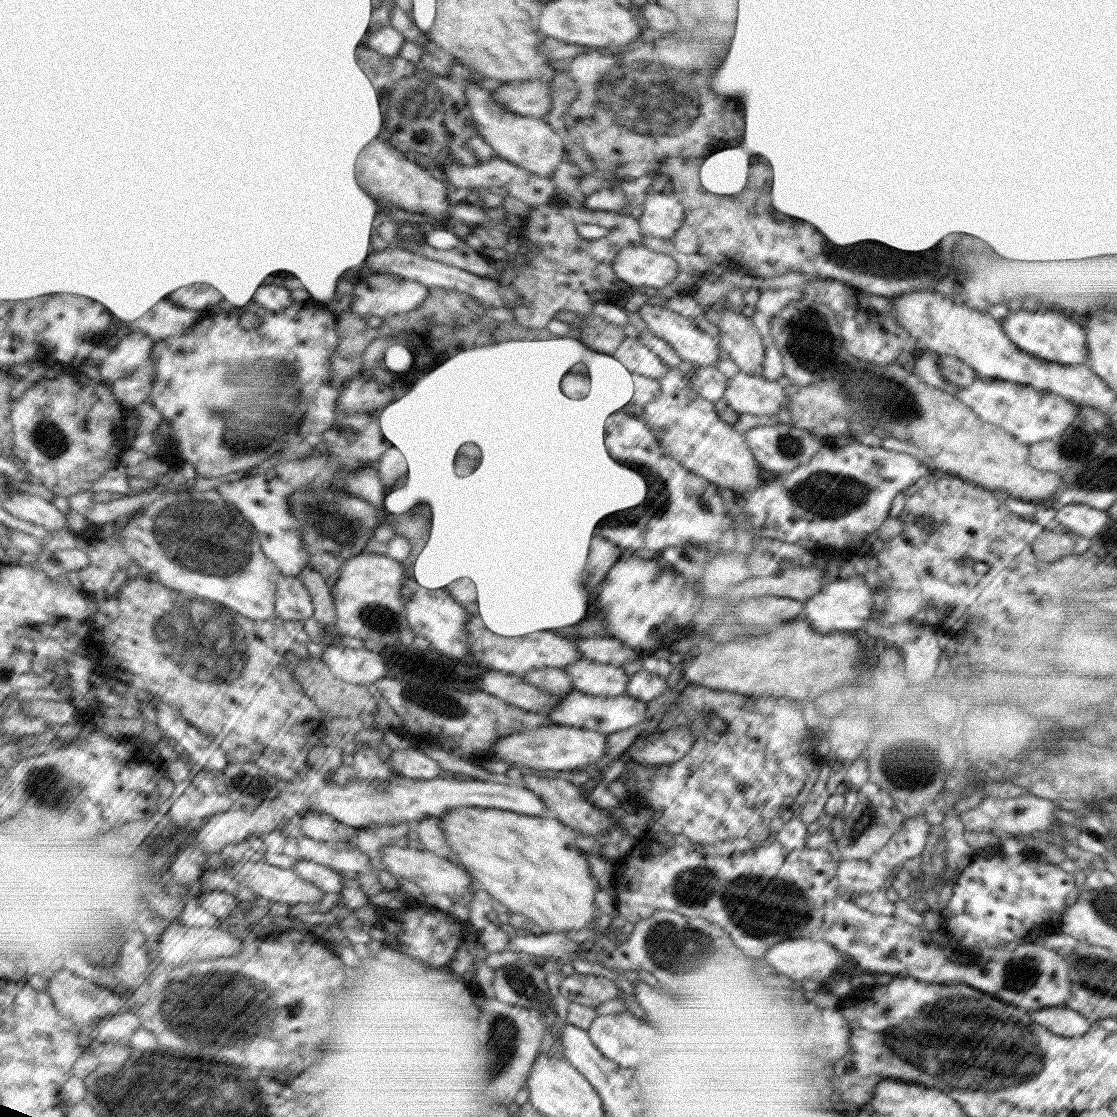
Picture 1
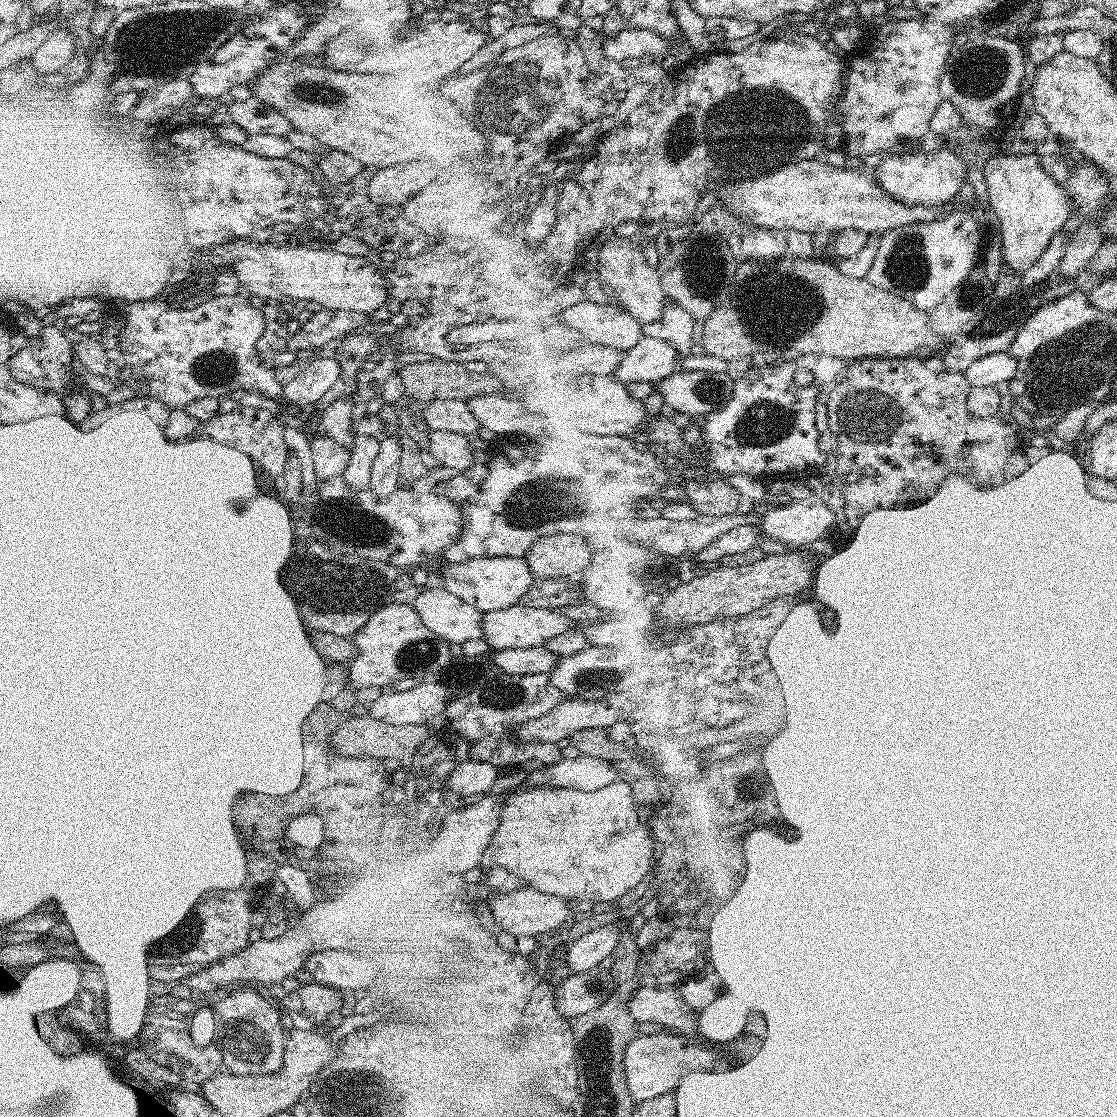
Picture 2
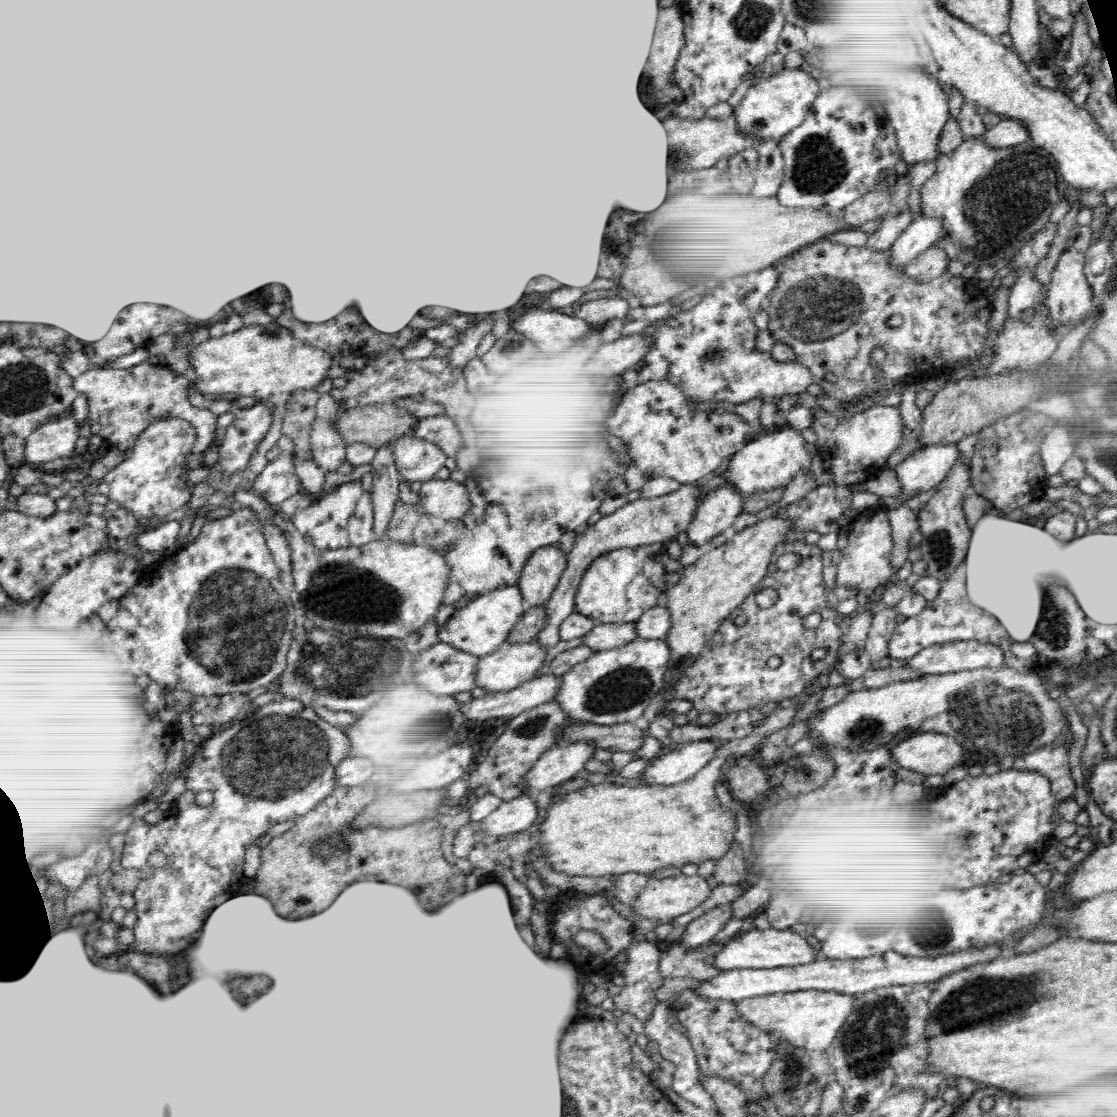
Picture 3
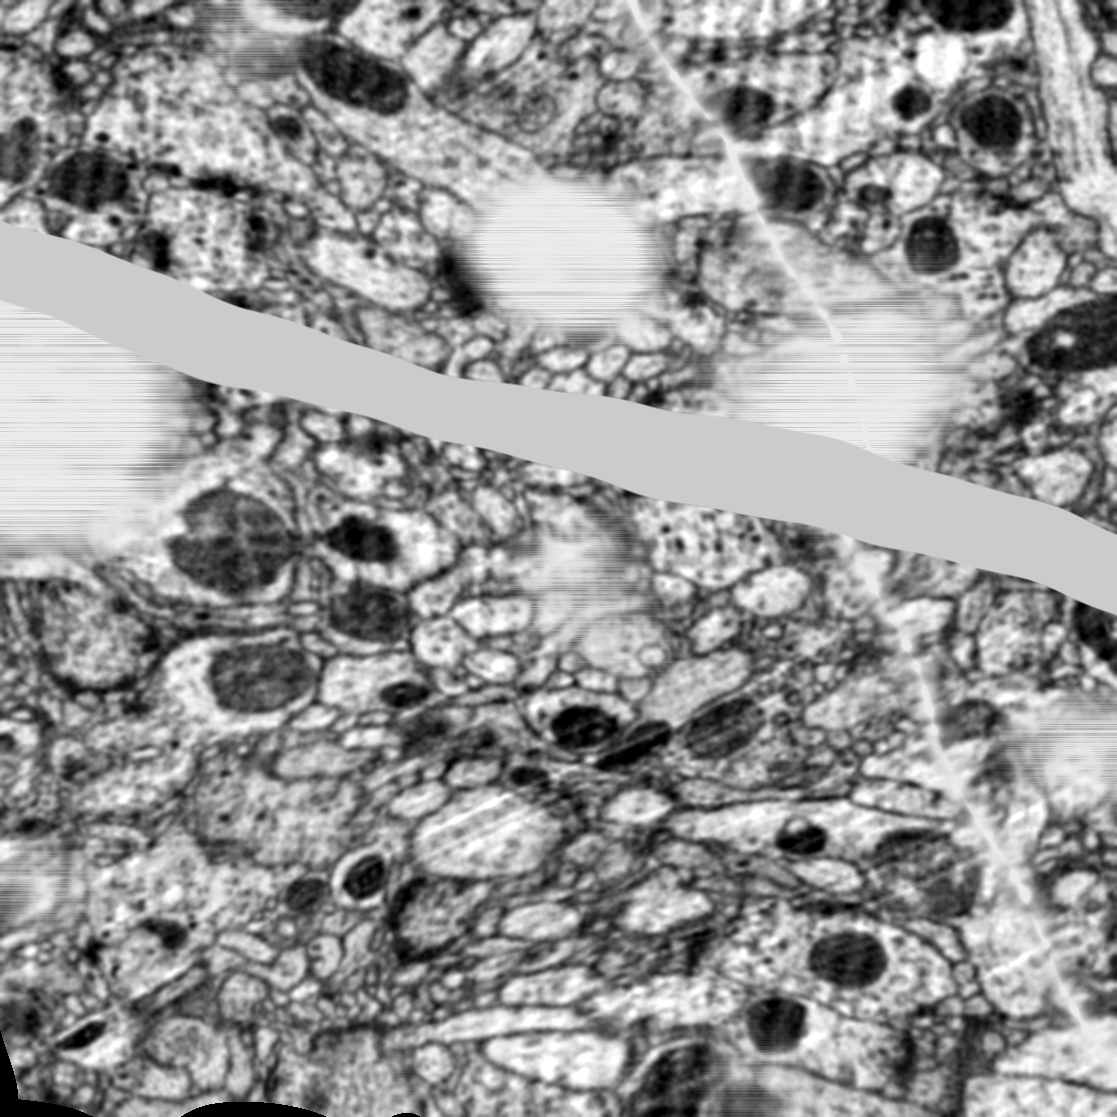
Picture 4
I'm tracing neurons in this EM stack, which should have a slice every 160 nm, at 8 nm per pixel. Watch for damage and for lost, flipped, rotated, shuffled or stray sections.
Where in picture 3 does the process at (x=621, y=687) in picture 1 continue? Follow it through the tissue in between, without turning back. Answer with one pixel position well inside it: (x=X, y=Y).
(x=606, y=636)

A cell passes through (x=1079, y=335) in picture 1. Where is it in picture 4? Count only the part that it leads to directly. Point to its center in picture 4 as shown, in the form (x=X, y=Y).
(x=895, y=185)

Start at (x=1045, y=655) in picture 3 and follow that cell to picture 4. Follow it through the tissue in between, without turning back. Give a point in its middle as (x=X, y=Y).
(x=1027, y=811)

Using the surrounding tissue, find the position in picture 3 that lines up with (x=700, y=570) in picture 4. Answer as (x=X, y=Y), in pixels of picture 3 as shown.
(x=678, y=474)

